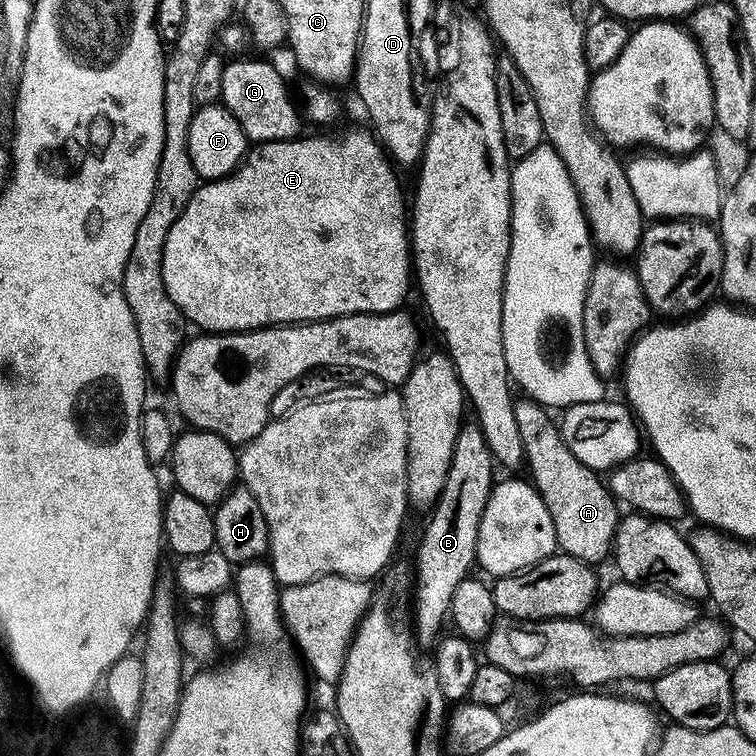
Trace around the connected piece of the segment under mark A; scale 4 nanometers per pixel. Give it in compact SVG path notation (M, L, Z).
M529 398L517 399L514 403L514 419L518 422L518 435L522 437L524 447L524 464L528 468L527 475L537 492L546 502L546 510L550 510L550 518L554 522L557 549L563 555L573 556L583 564L599 565L599 560L607 561L612 551L612 539L616 533L616 525L620 523L621 513L616 513L618 501L608 491L607 483L592 468L582 466L574 454L570 454L570 446L560 433L559 423L548 408Z

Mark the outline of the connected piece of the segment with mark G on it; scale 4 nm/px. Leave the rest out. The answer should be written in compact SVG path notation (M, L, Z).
M232 58L225 63L222 74L220 100L224 107L238 118L242 130L248 135L249 141L263 142L266 140L295 140L301 135L300 120L301 113L292 105L292 100L288 97L288 88L284 85L284 80L280 77L280 72L272 64L267 64L264 60L240 60L244 58Z

